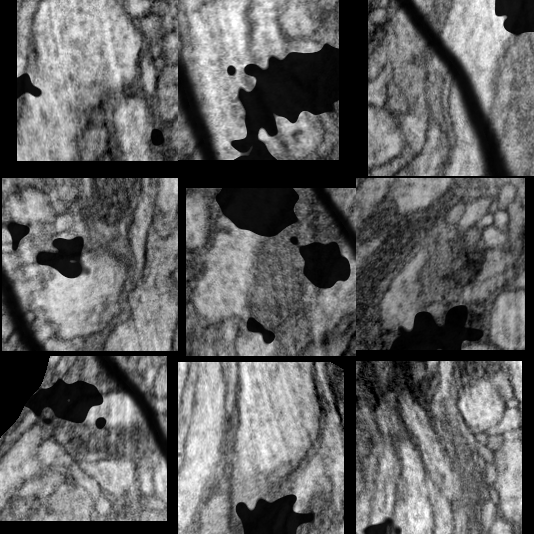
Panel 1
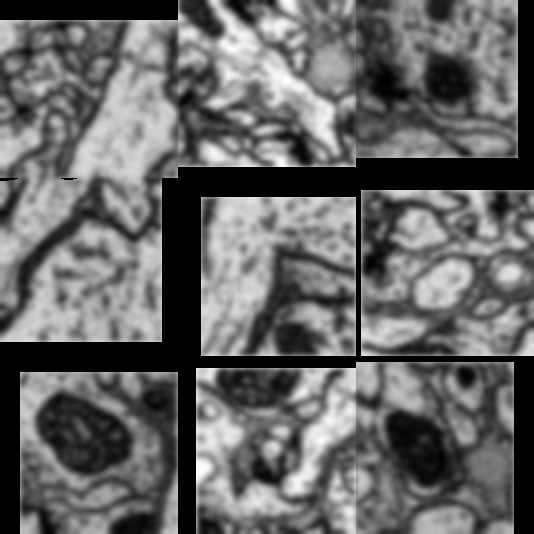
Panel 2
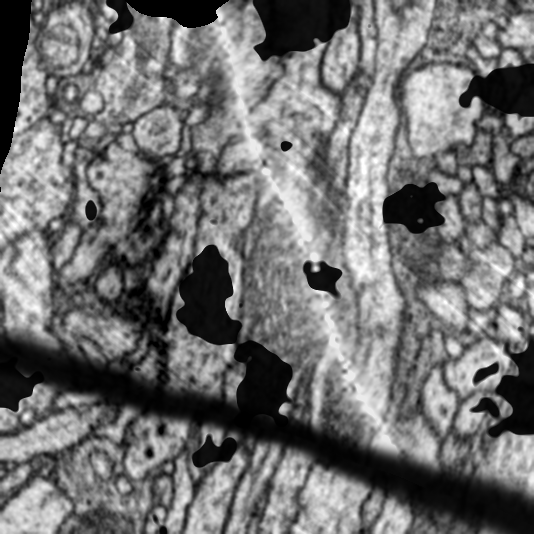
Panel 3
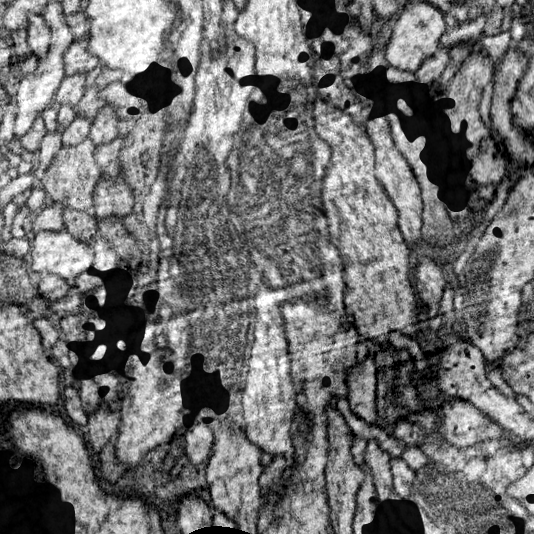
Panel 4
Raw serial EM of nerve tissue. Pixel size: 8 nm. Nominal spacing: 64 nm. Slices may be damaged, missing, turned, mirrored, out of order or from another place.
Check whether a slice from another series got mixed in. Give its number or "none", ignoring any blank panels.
2

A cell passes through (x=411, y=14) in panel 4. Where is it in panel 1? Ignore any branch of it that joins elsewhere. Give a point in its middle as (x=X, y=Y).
(x=480, y=406)

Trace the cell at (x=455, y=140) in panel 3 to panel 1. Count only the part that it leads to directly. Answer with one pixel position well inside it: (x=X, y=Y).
(x=84, y=289)

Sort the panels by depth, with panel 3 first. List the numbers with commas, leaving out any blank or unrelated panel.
3, 4, 1

